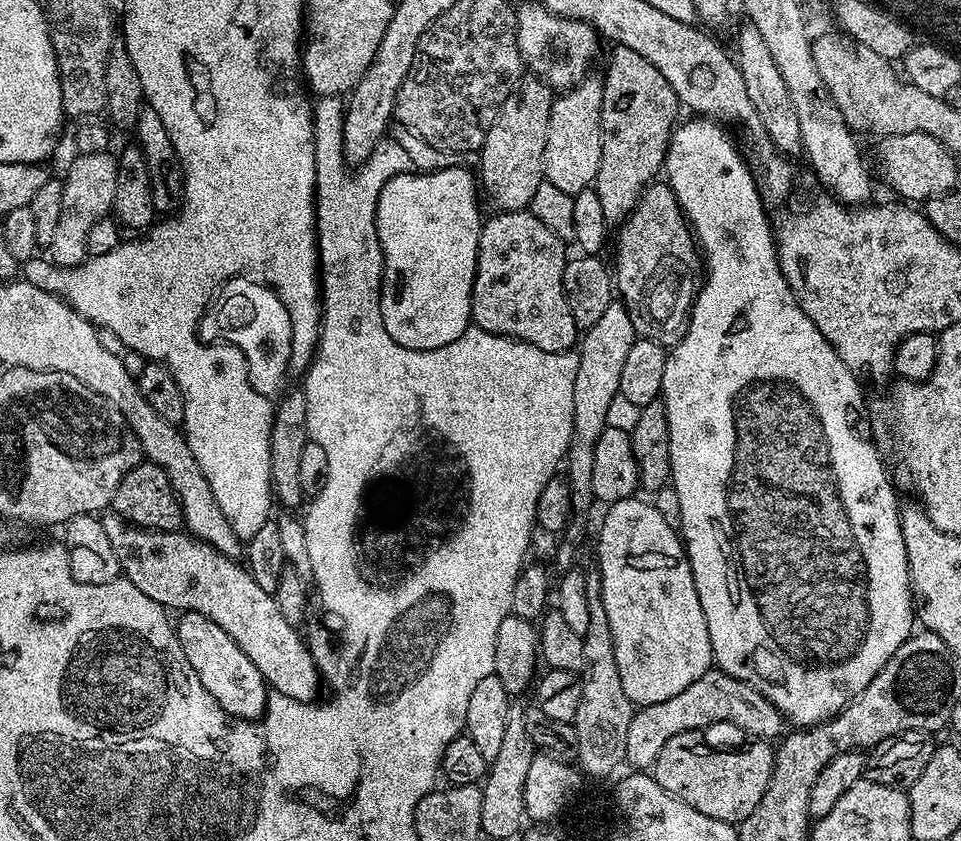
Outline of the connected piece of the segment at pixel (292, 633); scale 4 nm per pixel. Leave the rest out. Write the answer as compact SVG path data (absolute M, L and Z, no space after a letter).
M115 514L105 515L102 521L106 538L110 540L110 546L120 563L123 579L134 582L134 586L138 586L142 594L154 598L154 602L158 602L166 610L177 608L177 613L180 614L197 612L210 618L210 622L218 622L218 626L222 626L222 630L226 630L226 634L230 634L230 638L238 642L242 654L246 654L246 658L250 658L250 662L258 666L265 684L272 692L281 692L286 694L286 698L305 702L317 699L316 691L322 688L322 677L316 669L313 653L308 653L294 625L286 622L282 614L278 614L275 596L266 594L266 590L262 590L262 586L254 582L247 567L241 563L236 564L238 562L233 557L224 556L184 530L158 532L155 528L137 528Z

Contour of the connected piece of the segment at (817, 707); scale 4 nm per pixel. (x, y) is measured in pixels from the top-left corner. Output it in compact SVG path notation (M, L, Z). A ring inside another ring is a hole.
M711 118L688 119L692 120L686 121L685 124L683 121L673 131L672 139L668 141L668 153L664 155L663 166L663 171L666 173L666 182L671 186L672 193L676 195L680 208L695 235L696 243L702 253L702 264L706 269L706 275L703 277L700 290L696 294L696 301L692 303L692 315L688 322L686 334L677 344L671 345L668 352L668 361L666 362L666 370L662 374L662 390L660 391L670 426L670 462L672 463L670 487L678 494L678 506L682 510L678 531L683 539L684 549L688 551L688 560L692 563L694 586L698 590L698 602L702 602L702 614L706 614L706 626L710 630L710 646L712 647L715 667L721 672L730 674L734 678L754 686L754 690L758 690L778 709L785 721L792 723L793 720L793 725L796 726L821 724L824 720L829 720L831 716L842 711L863 688L868 686L882 670L882 666L886 666L886 662L894 654L894 650L898 650L898 646L902 646L902 642L906 642L914 631L914 625L912 625L912 620L914 624L914 597L912 595L912 579L908 573L906 542L902 538L902 526L900 525L901 505L896 504L896 492L892 489L892 480L888 477L883 462L880 461L880 452L876 449L875 442L877 443L877 441L874 439L872 431L872 420L870 415L868 416L867 410L864 409L864 392L860 389L859 382L856 381L859 380L857 373L850 371L846 362L842 362L842 358L838 358L834 346L830 346L830 342L826 342L826 338L822 338L822 330L818 330L818 326L814 326L814 322L810 322L810 318L806 318L806 314L798 306L798 302L782 274L780 263L776 257L774 228L771 223L768 225L770 212L764 199L760 197L760 187L756 184L756 178L749 161L742 155L741 149L740 152L736 149L736 144L728 137L728 132L724 129L727 127L723 123Z

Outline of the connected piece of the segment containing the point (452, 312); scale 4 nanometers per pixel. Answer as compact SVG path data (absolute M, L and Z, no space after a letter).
M440 168L437 172L403 172L386 186L382 186L382 194L378 194L378 206L376 207L376 233L384 259L384 276L380 279L380 317L386 326L386 334L394 338L394 342L403 348L410 350L428 351L438 350L454 342L472 324L472 287L474 286L474 274L476 273L476 251L478 250L478 238L480 237L480 225L482 215L476 205L476 188L478 192L478 180L464 168Z

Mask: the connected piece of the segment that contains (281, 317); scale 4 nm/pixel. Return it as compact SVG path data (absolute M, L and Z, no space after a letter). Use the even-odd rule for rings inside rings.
M236 277L220 286L215 298L205 309L198 325L198 336L206 344L222 344L237 348L248 357L248 381L255 392L279 393L284 375L290 372L292 327L290 314L275 291L263 281ZM254 320L254 324L248 324Z

